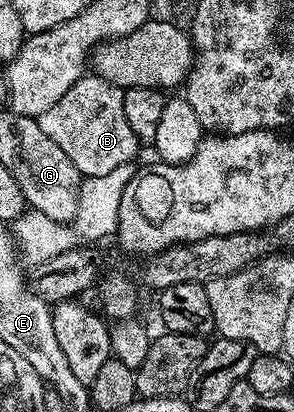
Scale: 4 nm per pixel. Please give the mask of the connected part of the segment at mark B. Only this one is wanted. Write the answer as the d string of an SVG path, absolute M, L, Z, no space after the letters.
M85 73L78 82L70 85L66 93L62 93L62 101L50 105L46 113L38 116L42 133L74 161L74 165L84 177L102 177L118 165L126 165L135 160L136 150L142 147L134 129L130 129L130 121L126 121L126 112L122 109L121 88L115 87L101 75Z

